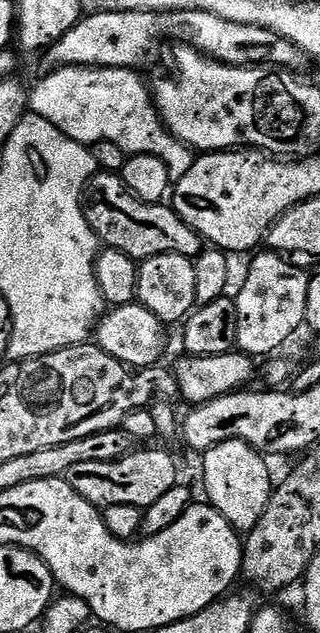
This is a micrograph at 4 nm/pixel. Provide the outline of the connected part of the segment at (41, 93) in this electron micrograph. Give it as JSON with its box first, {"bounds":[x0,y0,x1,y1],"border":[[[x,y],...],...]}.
{"bounds":[28,65,195,183],"border":[[[66,65],[54,68],[29,93],[28,108],[37,113],[47,123],[55,123],[63,135],[75,139],[80,145],[92,146],[100,141],[115,143],[126,155],[155,155],[167,163],[170,182],[176,183],[191,171],[195,160],[194,150],[184,145],[178,137],[166,129],[157,112],[150,86],[140,81],[138,74],[131,69],[94,69],[83,65]]]}

